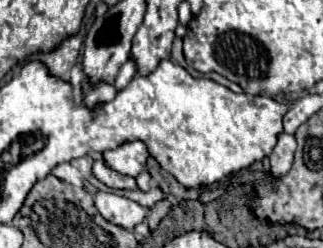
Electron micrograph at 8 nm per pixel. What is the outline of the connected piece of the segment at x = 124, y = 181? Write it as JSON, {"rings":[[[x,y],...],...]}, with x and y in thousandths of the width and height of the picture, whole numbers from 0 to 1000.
{"rings":[[[294,645],[294,661],[288,661],[288,702],[294,702],[319,742],[331,742],[337,758],[399,758],[399,766],[424,758],[418,718],[381,710],[381,702],[368,702],[368,694],[331,677],[331,669],[319,661],[319,645]]]}

